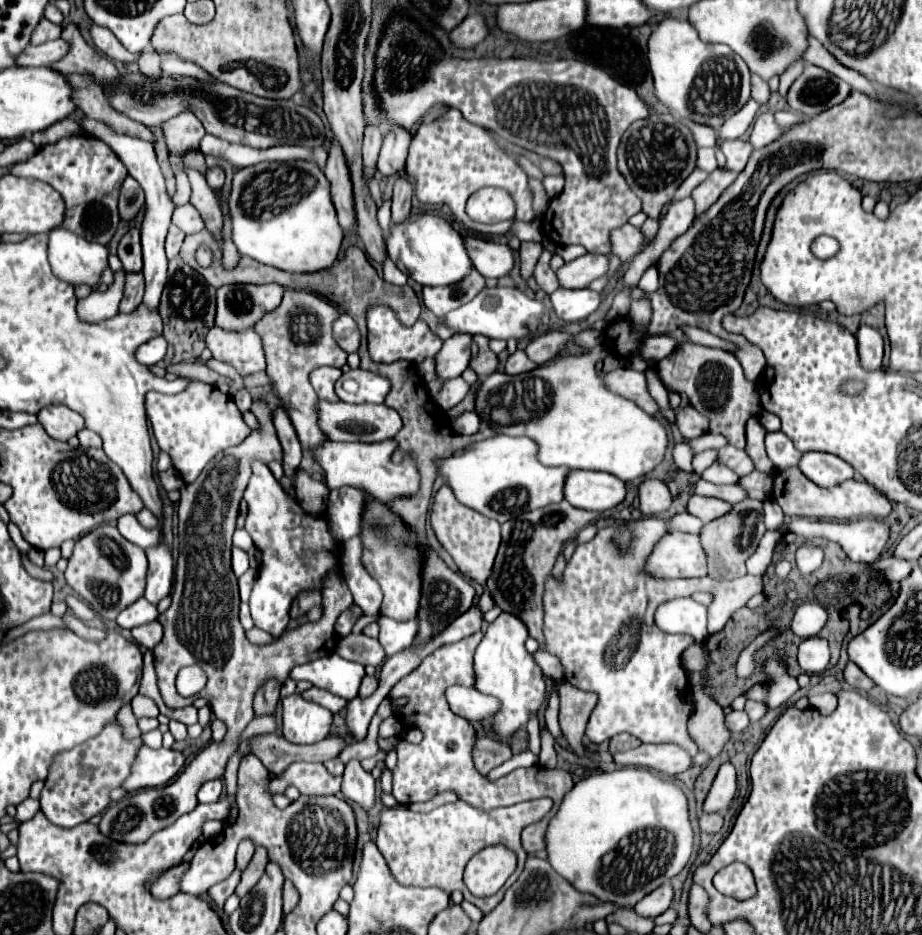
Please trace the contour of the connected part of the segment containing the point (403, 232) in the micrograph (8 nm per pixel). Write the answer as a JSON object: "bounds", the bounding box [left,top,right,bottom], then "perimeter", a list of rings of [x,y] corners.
{"bounds":[385,212,473,286],"perimeter":[[[419,212],[413,214],[399,222],[389,226],[389,234],[385,236],[385,248],[387,248],[387,258],[395,262],[395,266],[411,276],[415,282],[423,286],[445,286],[463,280],[469,270],[473,268],[463,240],[457,230],[453,230],[451,224],[447,224],[441,216]]]}

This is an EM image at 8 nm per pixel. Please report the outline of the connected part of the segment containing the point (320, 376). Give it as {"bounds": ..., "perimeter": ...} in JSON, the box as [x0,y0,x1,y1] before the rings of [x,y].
{"bounds":[309,366,341,402],"perimeter":[[[321,366],[317,370],[311,372],[309,380],[311,380],[311,386],[315,388],[317,396],[321,400],[331,400],[331,402],[337,402],[337,394],[333,390],[333,384],[341,378],[341,370],[339,368],[331,368],[331,366]]]}

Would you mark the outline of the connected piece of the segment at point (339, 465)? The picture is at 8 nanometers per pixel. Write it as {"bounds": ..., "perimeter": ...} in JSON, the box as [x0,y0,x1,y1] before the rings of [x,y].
{"bounds":[315,440,419,502],"perimeter":[[[325,440],[315,448],[315,460],[325,470],[325,484],[333,488],[341,486],[357,486],[369,492],[373,498],[387,502],[395,500],[397,496],[409,496],[419,490],[419,472],[413,460],[405,458],[401,464],[391,462],[391,454],[395,452],[395,440],[363,444],[363,442],[331,442]]]}

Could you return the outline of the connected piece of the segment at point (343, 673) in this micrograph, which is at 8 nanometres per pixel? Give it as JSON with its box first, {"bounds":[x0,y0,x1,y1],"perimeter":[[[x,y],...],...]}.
{"bounds":[289,654,365,700],"perimeter":[[[331,654],[315,662],[297,666],[289,674],[289,678],[295,682],[309,680],[313,682],[313,686],[329,690],[335,696],[341,696],[345,700],[351,700],[357,696],[363,676],[365,676],[365,668],[361,664],[343,660],[339,654]]]}

